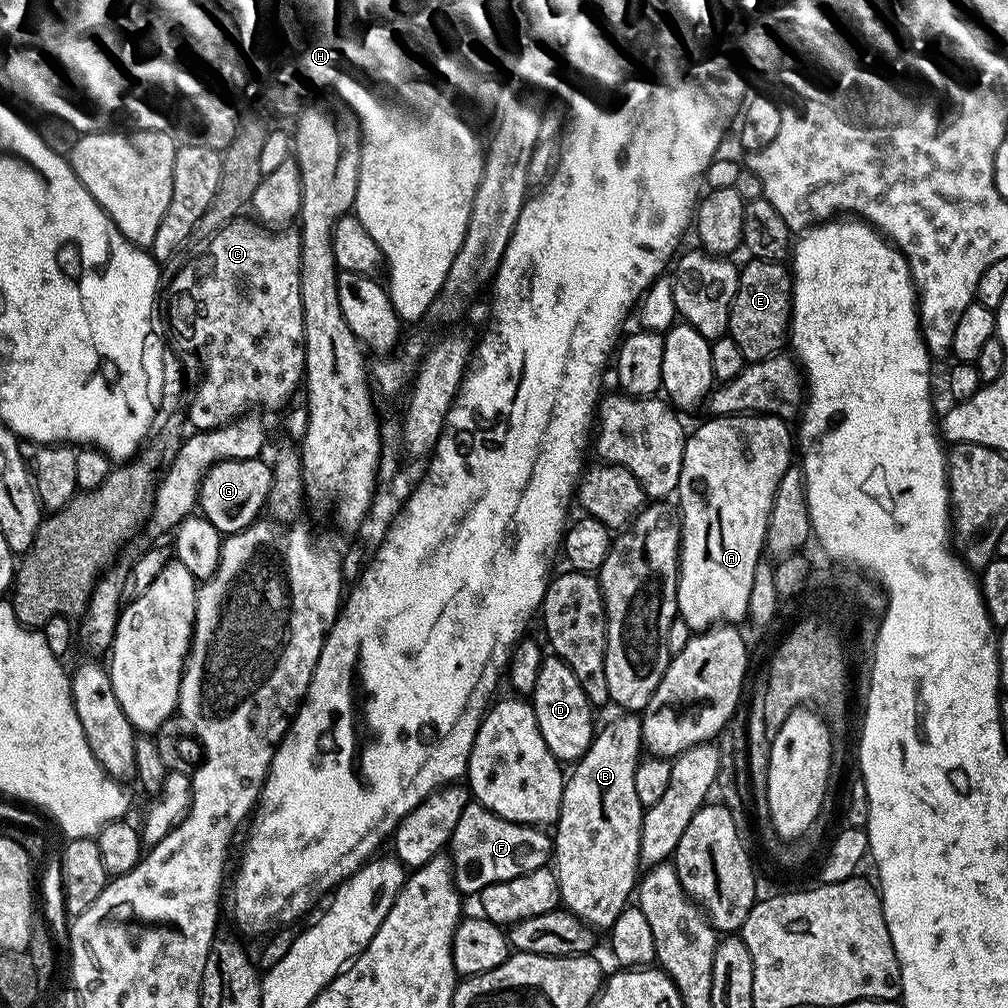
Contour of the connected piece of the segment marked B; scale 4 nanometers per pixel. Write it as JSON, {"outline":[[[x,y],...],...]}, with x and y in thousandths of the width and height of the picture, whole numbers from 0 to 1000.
{"outline":[[[631,708],[611,709],[615,710],[609,711],[600,722],[598,719],[588,730],[579,751],[570,755],[568,762],[571,763],[563,767],[556,810],[550,818],[550,864],[556,876],[556,896],[588,923],[606,922],[613,907],[624,896],[623,888],[626,885],[628,888],[632,880],[631,861],[636,860],[635,832],[641,804],[637,796],[633,796],[633,784],[629,784],[629,768],[639,742],[636,711]]]}

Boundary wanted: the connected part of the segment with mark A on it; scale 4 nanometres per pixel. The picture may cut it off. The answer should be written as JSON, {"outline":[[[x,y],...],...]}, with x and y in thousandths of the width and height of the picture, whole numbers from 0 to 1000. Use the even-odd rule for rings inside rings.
{"outline":[[[731,411],[707,413],[699,418],[679,438],[677,470],[670,487],[670,491],[675,492],[675,572],[671,606],[688,628],[710,620],[729,620],[741,612],[748,565],[756,559],[762,535],[766,495],[776,470],[780,470],[788,456],[787,426],[785,429],[783,418],[773,413]]]}

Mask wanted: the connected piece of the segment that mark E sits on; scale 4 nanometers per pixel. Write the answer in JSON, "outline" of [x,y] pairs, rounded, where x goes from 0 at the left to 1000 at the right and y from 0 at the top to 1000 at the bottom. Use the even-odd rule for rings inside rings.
{"outline":[[[747,258],[741,259],[742,263],[734,266],[734,279],[732,288],[728,292],[728,300],[724,304],[724,319],[722,332],[732,339],[736,346],[739,358],[758,357],[762,353],[771,352],[774,345],[779,344],[784,333],[784,318],[786,315],[786,271],[775,259],[772,258]]]}

